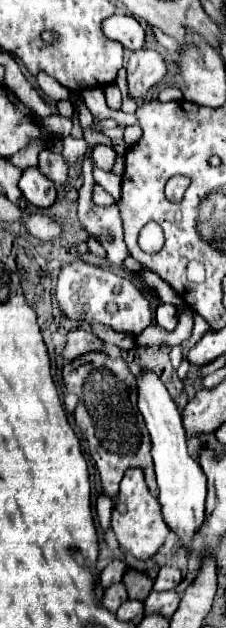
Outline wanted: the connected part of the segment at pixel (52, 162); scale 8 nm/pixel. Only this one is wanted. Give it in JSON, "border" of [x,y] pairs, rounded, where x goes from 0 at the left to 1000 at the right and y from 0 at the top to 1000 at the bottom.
{"border":[[[186,240],[177,244],[177,260],[168,269],[221,282],[248,295],[274,295],[301,285],[301,266],[292,256],[274,253],[274,247],[248,247],[230,240]]]}

